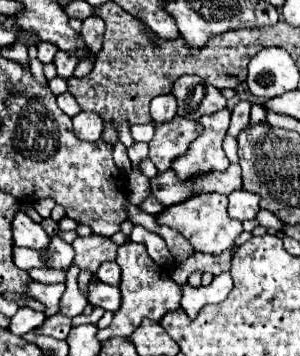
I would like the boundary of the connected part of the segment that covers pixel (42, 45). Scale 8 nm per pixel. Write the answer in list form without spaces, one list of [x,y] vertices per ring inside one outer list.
[[[39,42],[39,44],[37,44],[37,50],[39,50],[37,58],[39,58],[43,64],[51,62],[51,60],[53,60],[53,56],[55,56],[55,52],[57,52],[55,44],[47,44],[47,42]]]

